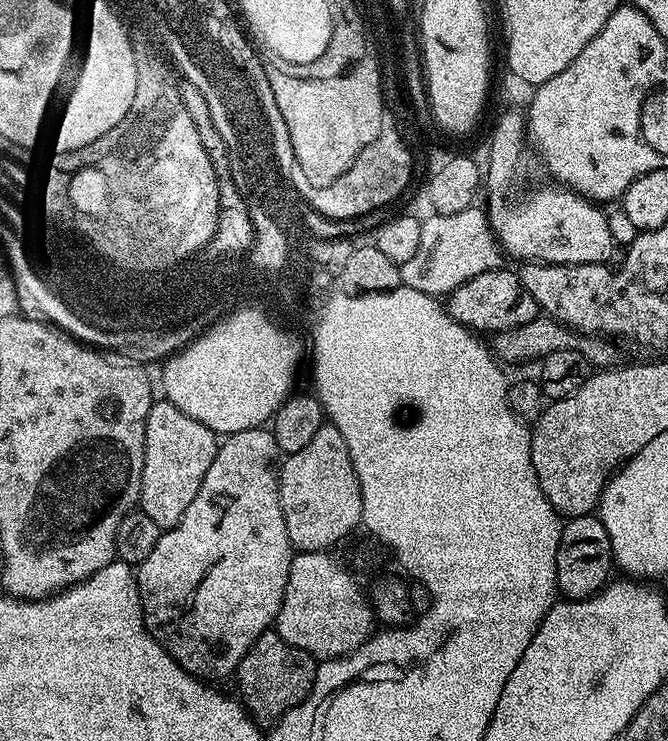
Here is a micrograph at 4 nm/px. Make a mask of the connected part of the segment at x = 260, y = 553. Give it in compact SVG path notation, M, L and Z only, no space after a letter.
M267 427L251 428L241 432L233 432L228 440L219 445L214 454L214 462L210 462L210 470L206 470L206 478L202 478L202 486L198 486L198 494L194 494L194 502L186 506L186 514L173 528L161 531L158 546L135 569L136 588L140 591L140 601L144 611L144 625L148 633L175 658L187 672L194 677L203 678L208 682L220 682L223 676L231 677L242 658L254 646L256 639L263 632L269 631L276 623L276 615L282 606L282 594L286 594L286 578L290 578L290 562L294 549L288 537L286 518L280 505L280 469L278 461L282 453L274 442L274 434Z

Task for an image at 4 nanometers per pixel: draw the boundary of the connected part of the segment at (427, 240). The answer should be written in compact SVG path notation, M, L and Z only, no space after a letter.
M472 205L458 214L433 213L428 216L420 223L421 241L417 253L400 265L400 281L403 287L442 298L470 278L503 265L503 251L488 224L487 213L479 205Z

